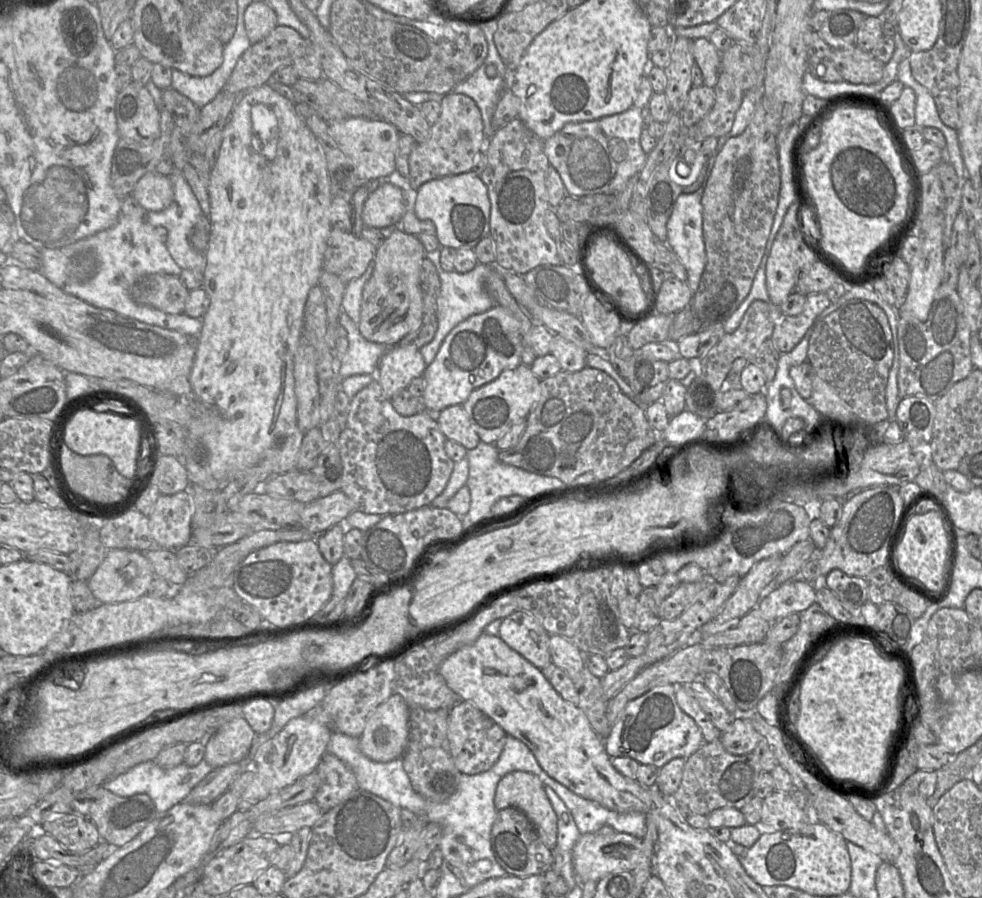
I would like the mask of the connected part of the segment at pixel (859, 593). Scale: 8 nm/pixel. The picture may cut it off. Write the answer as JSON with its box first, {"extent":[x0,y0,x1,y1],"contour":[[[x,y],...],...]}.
{"extent":[822,569,869,614],"contour":[[[833,569],[822,578],[822,584],[837,596],[851,614],[857,614],[868,601],[869,583],[865,577],[851,576],[839,569]]]}

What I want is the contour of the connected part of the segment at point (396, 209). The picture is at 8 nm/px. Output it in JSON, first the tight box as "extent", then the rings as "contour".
{"extent":[362,181,405,228],"contour":[[[382,181],[368,195],[362,210],[362,221],[367,227],[384,228],[399,224],[405,212],[403,191],[388,181]]]}

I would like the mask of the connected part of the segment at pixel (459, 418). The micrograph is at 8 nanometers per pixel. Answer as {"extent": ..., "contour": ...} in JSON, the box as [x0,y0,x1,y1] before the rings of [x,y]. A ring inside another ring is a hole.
{"extent":[434,405,481,450],"contour":[[[462,405],[449,406],[434,415],[446,439],[461,444],[467,450],[474,449],[481,441]]]}

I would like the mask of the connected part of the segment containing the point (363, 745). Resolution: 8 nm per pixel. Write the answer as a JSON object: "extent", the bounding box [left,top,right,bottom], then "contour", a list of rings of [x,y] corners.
{"extent":[358,693,410,762],"contour":[[[393,693],[367,717],[363,732],[358,737],[361,752],[375,762],[390,762],[402,757],[408,744],[410,707],[404,698]]]}

